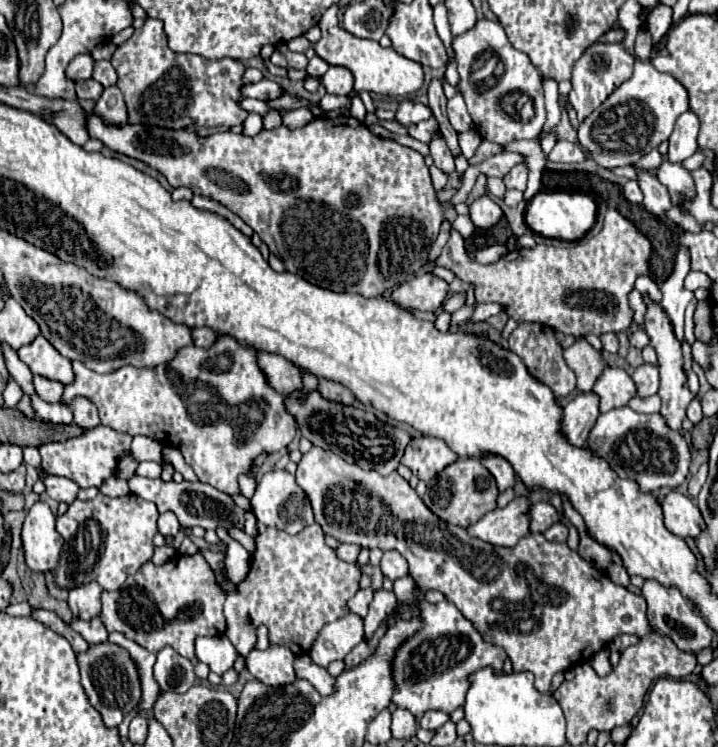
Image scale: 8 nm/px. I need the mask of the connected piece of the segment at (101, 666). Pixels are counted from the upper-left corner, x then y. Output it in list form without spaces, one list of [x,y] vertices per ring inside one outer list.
[[[111,642],[89,646],[87,652],[77,654],[77,660],[79,660],[79,668],[81,668],[81,684],[91,700],[91,704],[103,716],[105,726],[107,728],[119,726],[123,720],[123,710],[125,708],[131,710],[141,698],[139,674],[137,674],[133,660],[129,658],[129,654],[123,648],[119,648]]]

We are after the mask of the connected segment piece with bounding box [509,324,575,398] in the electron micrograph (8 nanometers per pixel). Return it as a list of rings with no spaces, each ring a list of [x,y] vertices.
[[[519,324],[509,336],[509,350],[517,354],[527,366],[529,374],[551,388],[555,398],[569,396],[575,390],[575,374],[563,360],[563,350],[555,340],[555,330],[543,324]]]

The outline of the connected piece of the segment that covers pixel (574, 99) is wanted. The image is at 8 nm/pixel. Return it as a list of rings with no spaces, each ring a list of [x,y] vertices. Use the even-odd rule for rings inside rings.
[[[595,42],[581,54],[581,58],[575,62],[573,68],[573,80],[571,80],[573,90],[569,94],[569,102],[575,108],[579,120],[589,116],[589,112],[593,112],[593,108],[597,108],[617,86],[621,86],[625,80],[631,78],[633,64],[635,58],[625,50],[623,42],[613,42],[613,44]]]

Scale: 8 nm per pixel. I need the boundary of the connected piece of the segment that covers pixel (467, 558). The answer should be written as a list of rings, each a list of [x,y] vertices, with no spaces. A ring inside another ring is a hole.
[[[313,446],[307,454],[303,454],[299,466],[297,466],[297,484],[305,490],[305,494],[311,500],[313,512],[315,512],[315,522],[321,524],[323,532],[333,536],[339,542],[351,542],[351,544],[361,544],[365,542],[375,542],[377,548],[387,550],[387,546],[393,546],[399,550],[405,560],[409,562],[409,576],[417,582],[421,590],[439,590],[445,594],[449,602],[457,606],[457,610],[479,630],[479,634],[503,648],[507,652],[507,658],[511,660],[513,672],[533,672],[537,678],[537,690],[547,692],[551,678],[557,672],[567,672],[569,666],[575,666],[579,662],[591,660],[599,650],[603,650],[613,638],[619,634],[633,634],[643,638],[653,630],[653,626],[647,620],[647,604],[643,596],[637,596],[629,592],[623,586],[617,586],[609,580],[609,576],[603,570],[593,568],[587,560],[583,560],[575,550],[571,550],[567,544],[559,542],[549,542],[545,540],[543,534],[535,532],[519,540],[515,548],[501,548],[487,544],[479,538],[469,536],[465,528],[459,528],[455,524],[447,524],[439,520],[427,506],[425,502],[417,496],[417,492],[409,486],[407,480],[403,480],[397,472],[391,476],[381,476],[379,472],[367,472],[357,468],[355,464],[347,464],[345,460],[339,458],[339,454],[331,450],[323,450]],[[361,484],[371,492],[371,496],[377,496],[389,510],[391,514],[401,520],[401,522],[413,522],[417,532],[409,534],[407,538],[397,538],[395,534],[361,534],[345,524],[335,524],[329,522],[325,516],[325,502],[327,502],[327,490],[333,486],[353,486]]]

